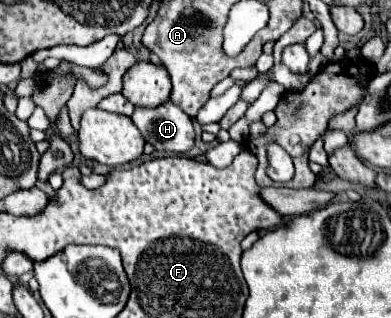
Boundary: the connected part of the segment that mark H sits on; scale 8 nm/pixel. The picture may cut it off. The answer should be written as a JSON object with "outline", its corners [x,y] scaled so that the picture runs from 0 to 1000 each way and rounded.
{"outline":[[[437,314],[396,340],[345,340],[335,377],[361,409],[366,440],[407,478],[458,484],[488,472],[494,459],[494,384]]]}

